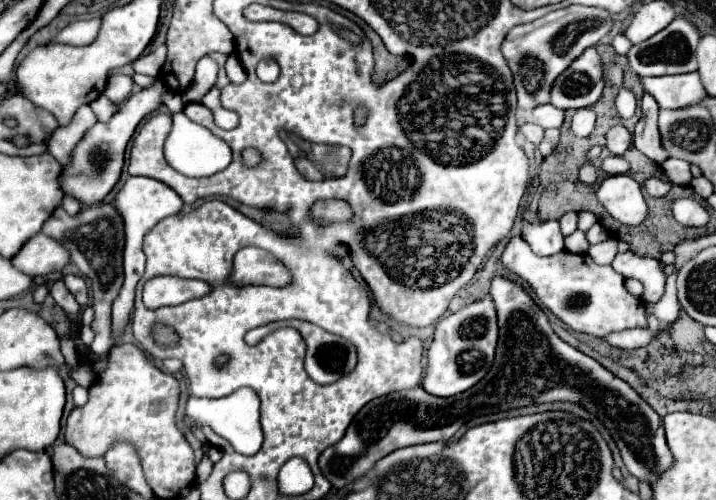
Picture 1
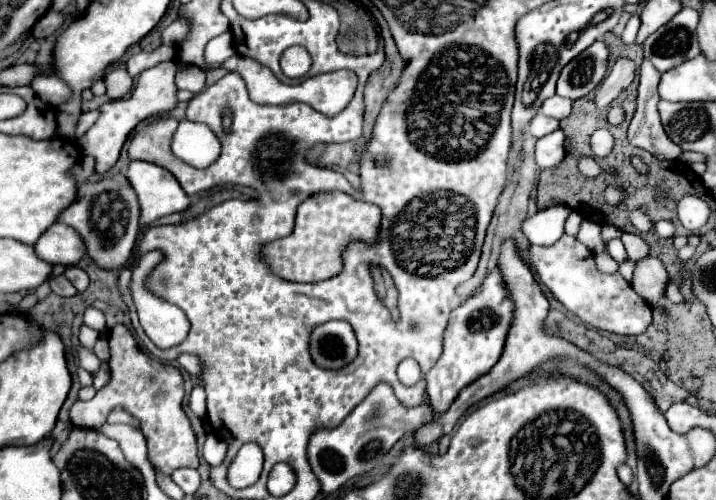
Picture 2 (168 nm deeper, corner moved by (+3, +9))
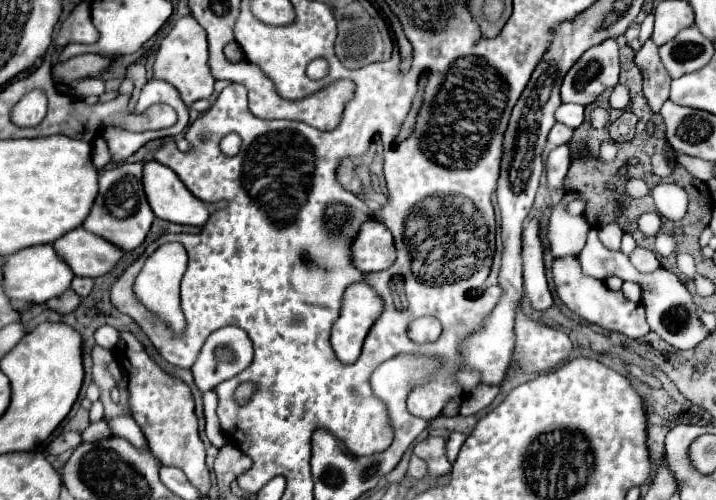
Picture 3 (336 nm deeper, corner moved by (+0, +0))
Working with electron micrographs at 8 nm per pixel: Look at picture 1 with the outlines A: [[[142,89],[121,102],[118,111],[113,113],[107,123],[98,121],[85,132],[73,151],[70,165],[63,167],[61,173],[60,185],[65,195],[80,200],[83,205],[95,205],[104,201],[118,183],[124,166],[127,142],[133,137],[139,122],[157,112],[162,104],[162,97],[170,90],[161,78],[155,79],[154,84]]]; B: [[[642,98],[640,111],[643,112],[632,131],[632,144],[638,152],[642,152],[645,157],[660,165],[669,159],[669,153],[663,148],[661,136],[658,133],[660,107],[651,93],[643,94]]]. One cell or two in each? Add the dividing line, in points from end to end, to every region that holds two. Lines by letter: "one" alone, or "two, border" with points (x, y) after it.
A: one
B: one

